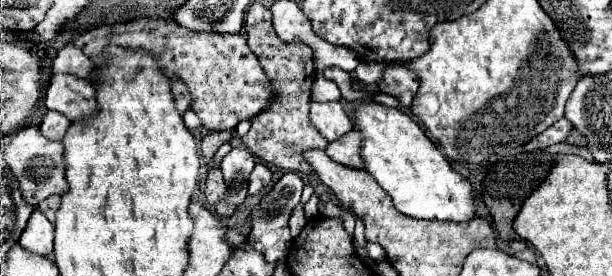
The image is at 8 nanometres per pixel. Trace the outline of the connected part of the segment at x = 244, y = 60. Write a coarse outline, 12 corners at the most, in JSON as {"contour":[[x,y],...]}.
{"contour":[[141,18],[71,44],[151,50],[207,130],[261,112],[269,78],[239,34]]}

